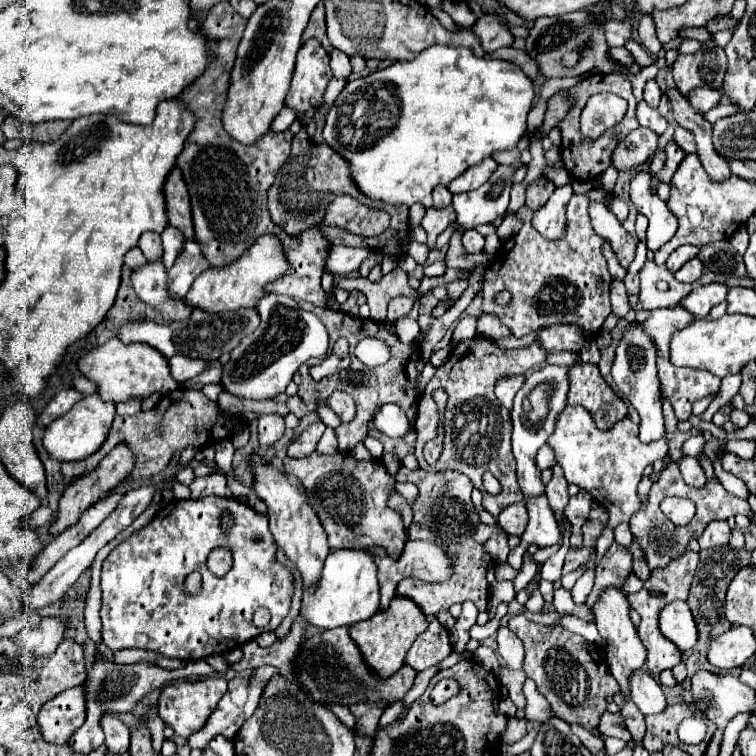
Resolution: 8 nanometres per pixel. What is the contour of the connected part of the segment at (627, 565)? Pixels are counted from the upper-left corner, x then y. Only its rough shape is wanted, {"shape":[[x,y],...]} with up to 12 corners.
{"shape":[[612,543],[596,567],[592,607],[604,589],[624,591],[632,573],[628,549]]}

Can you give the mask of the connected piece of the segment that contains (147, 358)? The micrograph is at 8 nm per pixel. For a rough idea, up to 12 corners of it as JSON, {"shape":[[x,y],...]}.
{"shape":[[118,339],[78,359],[100,399],[178,389],[168,359]]}

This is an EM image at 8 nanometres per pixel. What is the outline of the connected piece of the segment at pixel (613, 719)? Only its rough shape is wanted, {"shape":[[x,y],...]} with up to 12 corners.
{"shape":[[604,713],[600,719],[602,737],[630,741],[620,713]]}

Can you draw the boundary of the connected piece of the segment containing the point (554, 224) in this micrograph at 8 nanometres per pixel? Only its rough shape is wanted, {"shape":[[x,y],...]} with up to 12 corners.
{"shape":[[558,187],[532,227],[546,239],[566,235],[572,187]]}

